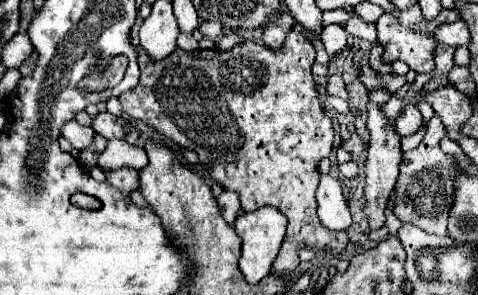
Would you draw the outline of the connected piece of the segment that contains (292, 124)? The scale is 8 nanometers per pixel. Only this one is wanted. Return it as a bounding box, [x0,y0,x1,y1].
[118,30,348,274]

